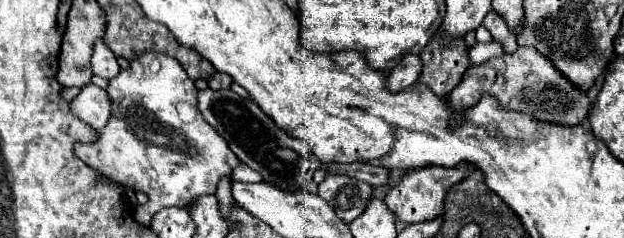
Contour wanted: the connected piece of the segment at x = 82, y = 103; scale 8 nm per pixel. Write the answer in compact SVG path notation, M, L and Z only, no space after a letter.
M84 85L70 103L70 113L86 125L100 129L110 115L110 101L106 91L96 85Z

